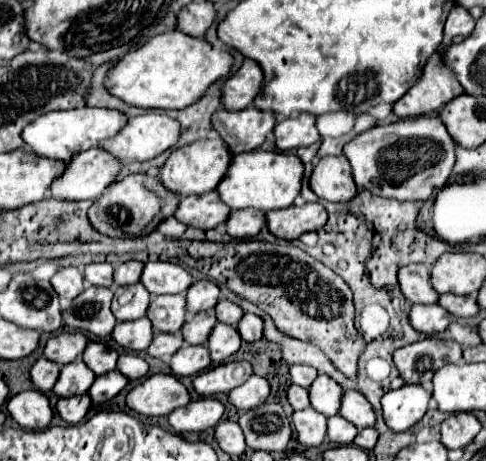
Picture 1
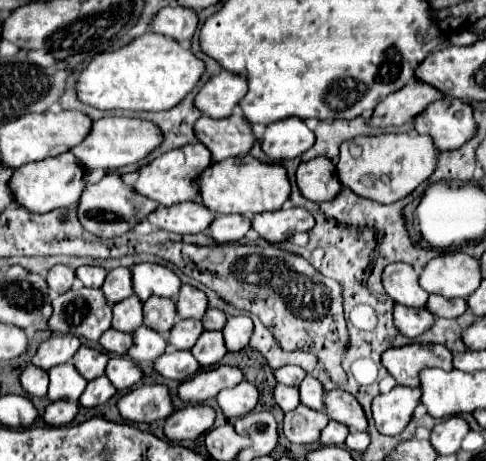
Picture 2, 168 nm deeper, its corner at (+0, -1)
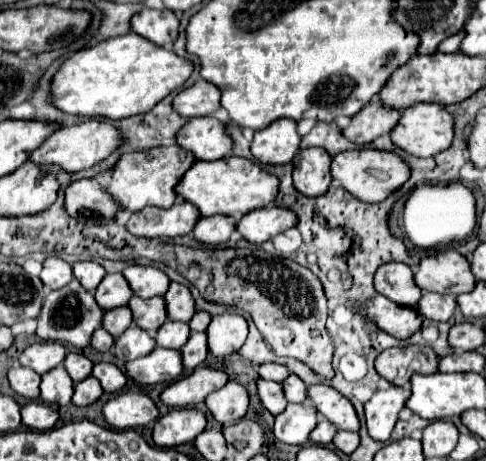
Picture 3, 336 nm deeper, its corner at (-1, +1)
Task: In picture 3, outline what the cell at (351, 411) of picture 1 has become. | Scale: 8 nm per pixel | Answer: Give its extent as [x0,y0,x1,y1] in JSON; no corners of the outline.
[307,384,359,432]

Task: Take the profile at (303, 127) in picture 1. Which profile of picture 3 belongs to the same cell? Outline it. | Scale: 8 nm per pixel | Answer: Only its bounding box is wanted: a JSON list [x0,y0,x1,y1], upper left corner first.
[251,120,301,164]

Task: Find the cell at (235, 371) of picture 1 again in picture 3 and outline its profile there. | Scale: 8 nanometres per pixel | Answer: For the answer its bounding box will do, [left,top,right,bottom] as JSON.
[161,368,227,408]

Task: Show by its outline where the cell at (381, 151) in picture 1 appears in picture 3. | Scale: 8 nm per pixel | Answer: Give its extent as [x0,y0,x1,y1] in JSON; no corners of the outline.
[331,148,409,202]

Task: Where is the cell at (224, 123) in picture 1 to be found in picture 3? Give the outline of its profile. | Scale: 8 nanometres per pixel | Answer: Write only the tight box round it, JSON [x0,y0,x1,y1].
[177,118,233,160]

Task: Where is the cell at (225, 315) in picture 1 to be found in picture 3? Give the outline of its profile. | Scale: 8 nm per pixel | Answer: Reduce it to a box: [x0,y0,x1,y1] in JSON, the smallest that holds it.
[189,312,211,332]

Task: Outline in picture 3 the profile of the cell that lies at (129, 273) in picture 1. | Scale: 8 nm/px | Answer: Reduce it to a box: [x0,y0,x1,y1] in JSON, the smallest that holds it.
[95,274,133,310]

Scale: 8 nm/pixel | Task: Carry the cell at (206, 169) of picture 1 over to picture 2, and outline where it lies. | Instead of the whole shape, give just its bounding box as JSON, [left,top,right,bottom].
[134,142,212,206]

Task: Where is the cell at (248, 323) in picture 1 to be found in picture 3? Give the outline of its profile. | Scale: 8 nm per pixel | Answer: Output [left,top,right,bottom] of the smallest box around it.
[205,314,247,358]

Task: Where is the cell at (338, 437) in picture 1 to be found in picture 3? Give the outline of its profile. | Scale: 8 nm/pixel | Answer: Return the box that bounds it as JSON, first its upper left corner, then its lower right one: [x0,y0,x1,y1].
[309,420,337,444]

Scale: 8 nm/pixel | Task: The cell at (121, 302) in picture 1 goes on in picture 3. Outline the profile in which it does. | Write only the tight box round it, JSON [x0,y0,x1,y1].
[101,306,131,336]

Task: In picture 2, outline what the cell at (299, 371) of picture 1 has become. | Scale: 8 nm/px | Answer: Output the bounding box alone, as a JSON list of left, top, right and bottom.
[274,366,306,386]

